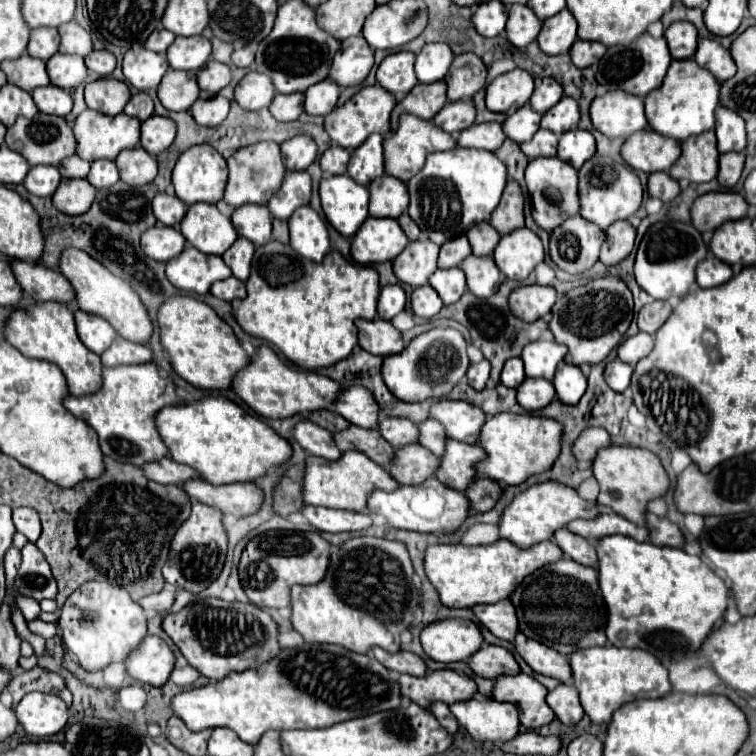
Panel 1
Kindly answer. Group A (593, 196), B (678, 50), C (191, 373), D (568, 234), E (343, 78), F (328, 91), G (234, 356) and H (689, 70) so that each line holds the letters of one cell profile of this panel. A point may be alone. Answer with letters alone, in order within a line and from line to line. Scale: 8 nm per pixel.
A
B
C G
D
E
F
H

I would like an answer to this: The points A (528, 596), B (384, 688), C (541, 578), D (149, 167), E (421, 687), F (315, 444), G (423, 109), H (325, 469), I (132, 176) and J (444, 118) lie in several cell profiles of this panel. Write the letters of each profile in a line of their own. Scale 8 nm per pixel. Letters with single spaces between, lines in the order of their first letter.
A C
B
D I
E
F
G
H
J

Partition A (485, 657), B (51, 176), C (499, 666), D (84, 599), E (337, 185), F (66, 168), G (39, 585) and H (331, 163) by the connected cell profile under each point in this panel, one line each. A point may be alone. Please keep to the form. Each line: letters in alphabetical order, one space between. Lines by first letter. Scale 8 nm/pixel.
A C
B
D
E
F
G
H

